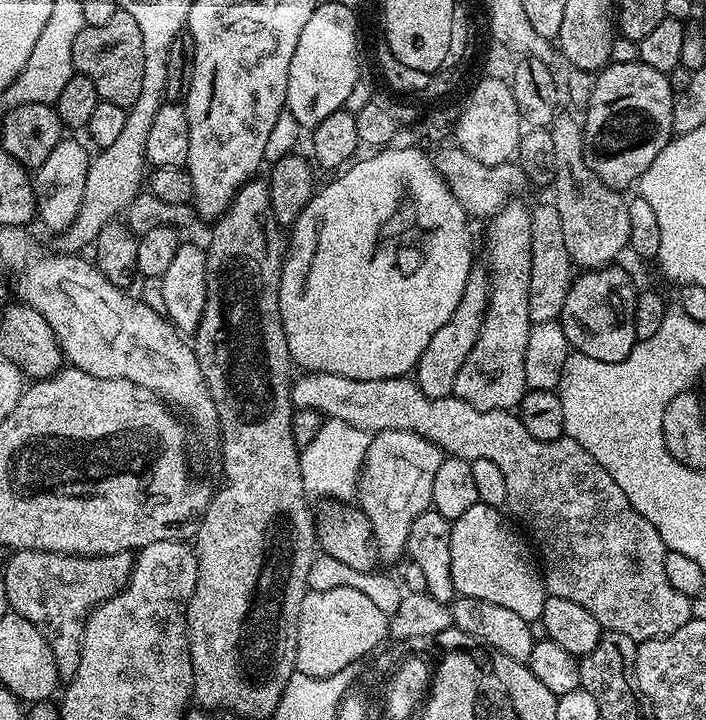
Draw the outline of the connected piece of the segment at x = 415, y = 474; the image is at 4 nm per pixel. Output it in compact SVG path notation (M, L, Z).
M406 430L377 432L369 439L358 481L358 507L366 514L381 561L399 561L405 555L411 523L432 508L434 474L441 459L438 445Z

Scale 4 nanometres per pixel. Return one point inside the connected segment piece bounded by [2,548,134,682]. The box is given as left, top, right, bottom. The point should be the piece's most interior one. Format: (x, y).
(57, 591)

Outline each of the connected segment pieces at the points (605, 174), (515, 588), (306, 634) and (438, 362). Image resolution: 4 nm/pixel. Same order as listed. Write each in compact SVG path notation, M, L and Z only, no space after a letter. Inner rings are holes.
M635 62L632 64L609 63L597 75L593 82L592 93L587 108L582 112L582 131L584 133L584 157L594 170L594 174L606 186L617 190L625 190L637 183L644 171L658 158L661 150L673 139L672 101L670 82L665 73L654 70L650 66Z
M478 503L470 506L462 518L451 521L450 574L453 586L461 596L498 602L498 606L514 610L518 618L536 622L542 614L546 595L544 577L529 541L523 535L520 537L504 521L503 515L505 513L499 508Z
M338 587L305 592L300 600L299 636L296 639L296 669L307 677L324 679L340 673L350 664L362 660L366 654L371 655L384 641L389 633L389 617L381 612L374 600L358 589Z
M473 267L470 278L466 282L466 290L458 302L458 310L450 314L450 322L430 338L430 346L422 350L420 361L414 369L416 385L426 394L426 398L446 398L453 395L454 378L458 378L458 370L462 370L462 362L470 358L470 350L474 350L474 342L478 342L480 327L488 309L488 273L483 267Z

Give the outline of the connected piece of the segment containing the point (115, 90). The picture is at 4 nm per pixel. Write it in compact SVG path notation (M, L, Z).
M119 10L114 18L109 18L103 26L85 26L74 38L74 50L72 51L72 66L79 75L90 78L94 82L94 90L98 90L101 100L114 102L114 106L132 108L134 102L138 102L138 94L142 91L142 33L138 30L138 22L130 18L130 14Z

